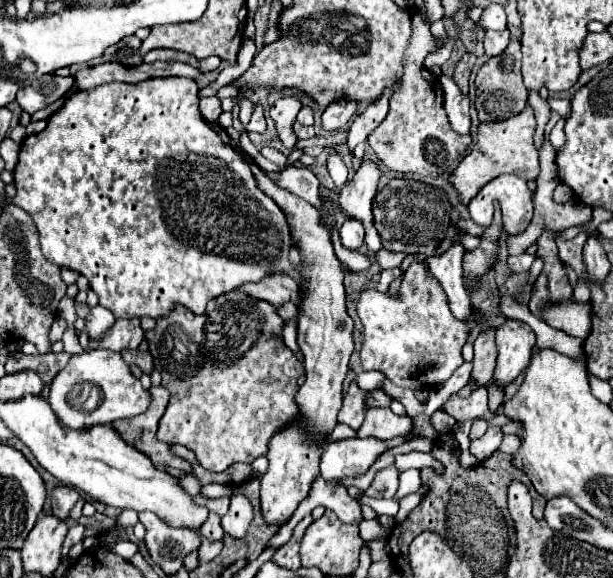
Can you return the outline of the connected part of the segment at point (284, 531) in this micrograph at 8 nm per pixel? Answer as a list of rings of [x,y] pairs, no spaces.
[[[321,476],[313,482],[309,496],[299,504],[299,508],[295,510],[295,514],[280,527],[279,532],[269,540],[268,547],[281,547],[285,544],[293,533],[293,528],[307,516],[311,514],[313,508],[323,506],[327,510],[333,510],[343,522],[351,524],[355,522],[357,526],[363,522],[363,514],[361,514],[361,504],[351,498],[347,494],[347,488],[341,486],[341,490],[337,490],[333,484],[325,482]]]

